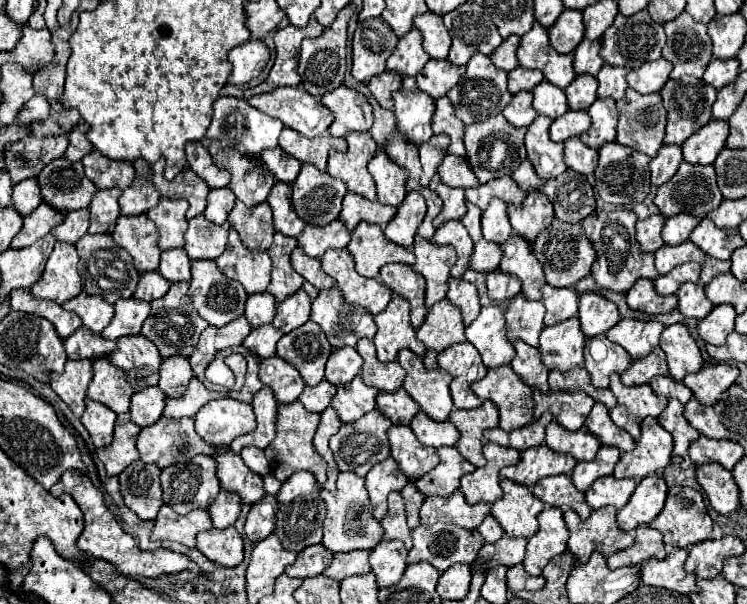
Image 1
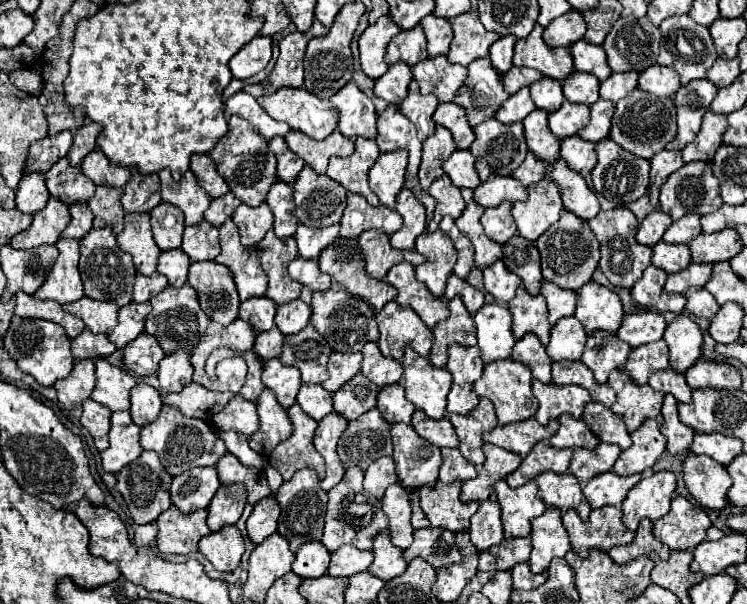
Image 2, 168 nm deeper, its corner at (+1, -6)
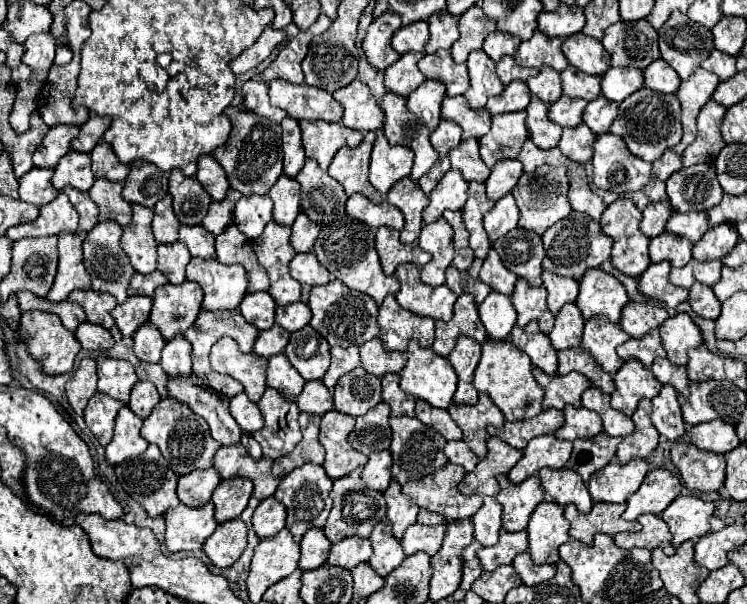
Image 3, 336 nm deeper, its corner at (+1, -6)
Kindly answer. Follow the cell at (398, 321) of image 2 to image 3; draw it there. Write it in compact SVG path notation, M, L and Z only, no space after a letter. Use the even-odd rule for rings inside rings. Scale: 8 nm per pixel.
M394 295L386 297L380 305L378 323L382 329L380 338L388 351L406 351L410 339L418 339L424 349L434 341L434 319L418 317L412 311L402 309Z

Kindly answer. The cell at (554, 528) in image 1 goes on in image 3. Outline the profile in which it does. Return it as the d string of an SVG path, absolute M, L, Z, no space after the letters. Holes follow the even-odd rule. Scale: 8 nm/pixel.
M544 501L532 513L526 527L528 531L528 553L538 565L554 565L558 557L558 547L570 539L568 521L564 519L564 509L558 503Z

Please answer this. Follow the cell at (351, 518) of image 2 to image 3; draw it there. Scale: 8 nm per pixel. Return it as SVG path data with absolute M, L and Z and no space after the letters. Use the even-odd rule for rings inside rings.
M356 467L346 477L334 481L330 497L332 497L332 509L330 509L328 521L324 525L324 535L328 537L330 543L338 543L352 535L366 539L366 537L370 537L372 527L386 517L386 501L382 497L382 493L366 487L366 483L362 481L362 467Z

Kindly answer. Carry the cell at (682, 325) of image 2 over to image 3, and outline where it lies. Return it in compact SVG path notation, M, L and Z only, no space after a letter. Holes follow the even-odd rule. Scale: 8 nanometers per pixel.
M678 313L676 317L666 319L660 327L660 337L668 359L672 359L674 365L686 365L688 351L702 345L700 329L694 325L688 313Z

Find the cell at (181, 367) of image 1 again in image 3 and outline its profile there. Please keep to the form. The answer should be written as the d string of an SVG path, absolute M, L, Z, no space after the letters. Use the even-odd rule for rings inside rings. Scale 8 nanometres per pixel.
M182 335L170 339L160 359L160 365L166 371L166 375L168 377L190 377L192 375L190 353L192 353L192 347Z

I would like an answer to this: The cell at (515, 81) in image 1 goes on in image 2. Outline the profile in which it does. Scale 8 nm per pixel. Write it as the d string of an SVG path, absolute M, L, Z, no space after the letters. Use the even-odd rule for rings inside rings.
M512 67L510 71L506 71L506 73L502 75L502 83L504 83L504 89L512 95L512 93L516 93L518 89L528 87L530 83L538 81L540 77L542 77L542 73L540 73L540 71L536 71L536 69Z

